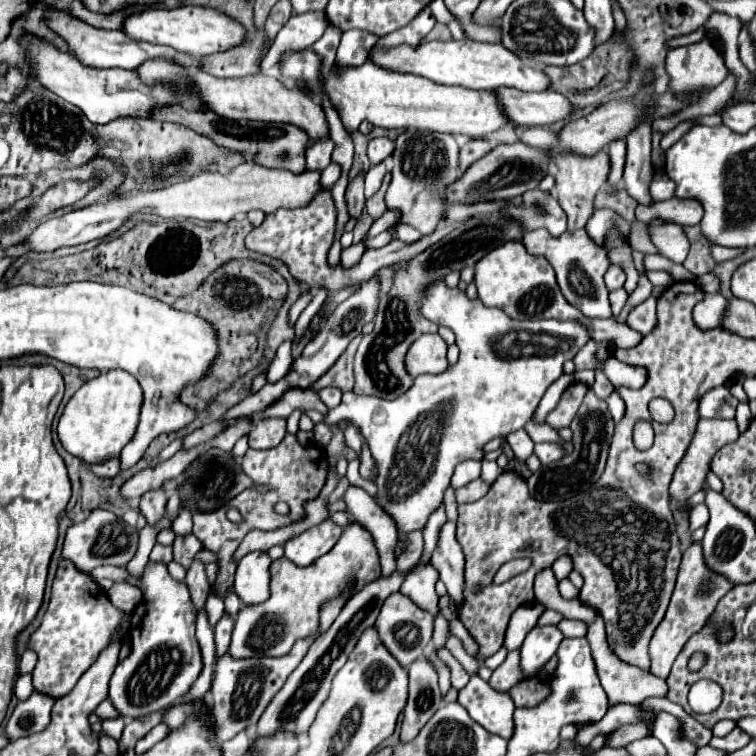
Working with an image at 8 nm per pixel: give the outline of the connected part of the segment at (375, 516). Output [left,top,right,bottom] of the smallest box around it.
[344,487,396,577]

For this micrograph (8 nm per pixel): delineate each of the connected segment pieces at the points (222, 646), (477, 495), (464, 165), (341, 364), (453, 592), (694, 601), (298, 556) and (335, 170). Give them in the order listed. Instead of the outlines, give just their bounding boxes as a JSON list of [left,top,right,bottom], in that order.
[[214,613,234,657],[456,479,490,503],[460,141,492,175],[312,335,362,391],[430,521,464,607],[650,543,734,679],[284,519,342,567],[320,163,340,189]]

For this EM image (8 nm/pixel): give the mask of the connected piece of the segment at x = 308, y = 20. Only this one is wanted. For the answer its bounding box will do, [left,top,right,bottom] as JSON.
[260,11,330,76]

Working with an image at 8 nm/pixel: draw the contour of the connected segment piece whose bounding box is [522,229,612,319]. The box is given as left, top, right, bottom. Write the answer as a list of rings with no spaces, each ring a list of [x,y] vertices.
[[[536,229],[536,231],[528,231],[522,243],[528,249],[528,253],[548,257],[550,265],[556,271],[560,291],[570,305],[580,309],[586,317],[598,317],[598,319],[612,317],[608,303],[608,289],[604,285],[604,273],[610,267],[610,261],[606,259],[606,253],[602,253],[602,249],[598,249],[598,245],[590,241],[584,229],[576,229],[572,233],[566,231],[560,237],[552,237],[546,229]]]

